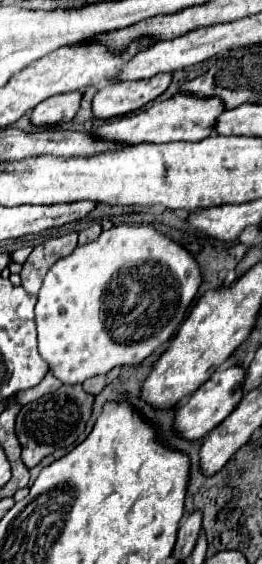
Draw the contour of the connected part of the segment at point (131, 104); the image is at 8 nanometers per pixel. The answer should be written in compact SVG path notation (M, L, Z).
M157 73L157 77L141 81L121 81L105 85L93 97L93 115L95 119L105 121L137 111L155 97L159 97L169 87L169 83L169 73Z

